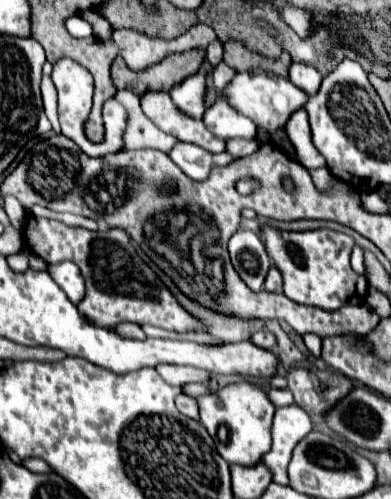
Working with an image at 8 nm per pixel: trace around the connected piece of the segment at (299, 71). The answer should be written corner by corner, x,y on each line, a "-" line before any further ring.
292,64
290,66
290,80
292,84
296,84
300,90
304,90
308,96
314,96
320,90
320,82
322,82
322,74
308,64

